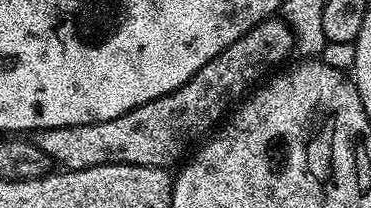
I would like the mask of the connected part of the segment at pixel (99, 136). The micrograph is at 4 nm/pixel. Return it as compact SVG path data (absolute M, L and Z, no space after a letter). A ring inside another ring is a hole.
M280 18L260 20L250 32L215 54L207 66L199 69L174 92L163 94L143 106L135 106L127 114L107 122L40 129L35 136L36 146L65 170L104 164L172 169L172 164L185 151L188 153L226 115L225 108L232 109L254 85L280 69L289 52L293 51L293 32L285 21Z

